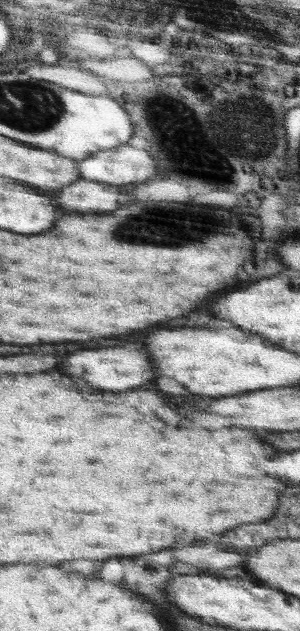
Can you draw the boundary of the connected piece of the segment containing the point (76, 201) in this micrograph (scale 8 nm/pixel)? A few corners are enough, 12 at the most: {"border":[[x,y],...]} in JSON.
{"border":[[85,179],[55,190],[65,214],[113,212],[119,186]]}

